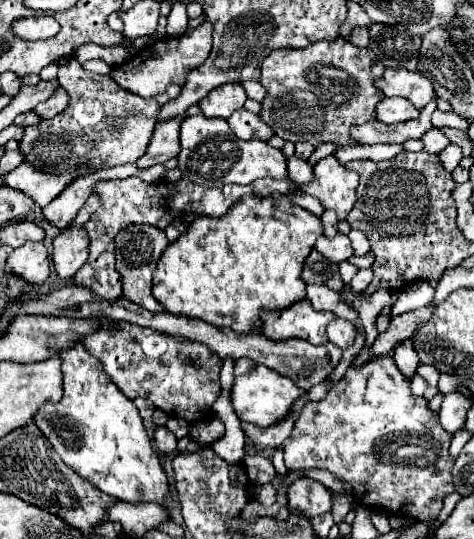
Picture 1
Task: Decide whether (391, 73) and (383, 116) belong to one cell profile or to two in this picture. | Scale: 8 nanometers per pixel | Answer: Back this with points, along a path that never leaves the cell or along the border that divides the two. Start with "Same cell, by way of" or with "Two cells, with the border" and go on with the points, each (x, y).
Two cells, with the border (385, 97), (407, 98), (408, 100), (410, 100), (410, 102), (412, 102), (412, 104), (414, 104), (414, 106), (416, 106), (416, 108), (421, 109)

